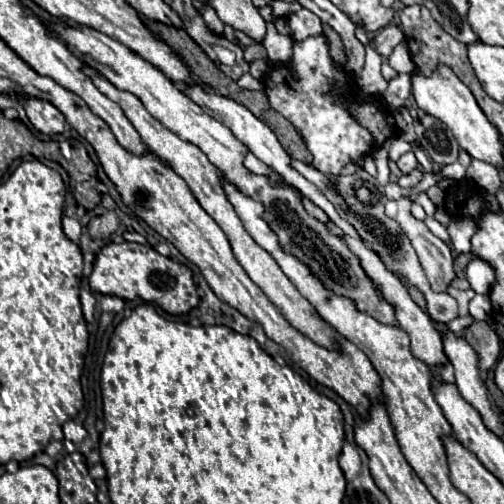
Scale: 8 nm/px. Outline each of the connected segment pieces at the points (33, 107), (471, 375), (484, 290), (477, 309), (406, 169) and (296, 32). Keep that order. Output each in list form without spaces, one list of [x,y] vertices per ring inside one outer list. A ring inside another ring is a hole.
[[[19,96],[19,100],[25,102],[27,116],[29,116],[31,124],[35,126],[35,130],[39,130],[41,134],[47,134],[47,136],[65,132],[67,120],[53,104],[39,100],[39,98],[29,98],[29,96]]]
[[[437,324],[437,330],[445,332],[443,346],[445,346],[445,354],[447,354],[449,362],[455,366],[455,378],[457,378],[457,388],[459,388],[461,396],[473,408],[477,408],[485,426],[503,438],[503,426],[499,422],[497,412],[491,408],[487,388],[479,378],[479,366],[477,366],[475,350],[463,338],[457,338],[457,334],[449,332],[445,326]]]
[[[473,258],[467,264],[465,274],[467,274],[467,280],[469,280],[471,288],[477,294],[489,294],[493,282],[495,282],[495,272],[491,270],[491,266],[487,266],[487,262],[483,262],[481,258]]]
[[[475,296],[469,304],[469,312],[475,320],[487,320],[489,312],[491,312],[491,302],[487,296]]]
[[[409,151],[397,160],[397,166],[399,166],[399,170],[403,172],[403,174],[411,174],[415,168],[417,168],[418,161],[415,157],[413,151]]]
[[[301,8],[299,12],[289,16],[289,28],[291,28],[289,30],[291,38],[297,40],[297,42],[301,42],[301,40],[305,40],[309,36],[317,36],[317,34],[323,32],[321,20],[315,14],[311,14],[311,10],[307,10],[307,8]]]

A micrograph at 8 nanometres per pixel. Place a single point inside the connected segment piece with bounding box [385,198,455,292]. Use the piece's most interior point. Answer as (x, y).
(435, 256)

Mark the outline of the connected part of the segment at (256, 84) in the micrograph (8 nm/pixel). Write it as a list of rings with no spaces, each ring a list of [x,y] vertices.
[[[249,73],[244,74],[238,81],[237,84],[246,90],[257,91],[262,90],[264,85],[261,80],[253,78]]]

